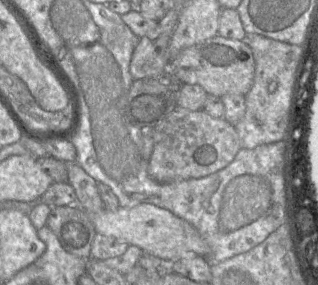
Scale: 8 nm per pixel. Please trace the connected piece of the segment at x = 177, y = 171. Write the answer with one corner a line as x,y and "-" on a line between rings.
178,105
153,127
153,141
148,174
158,183
208,176
230,164
241,149
237,131
226,120
213,118
203,109
190,111

